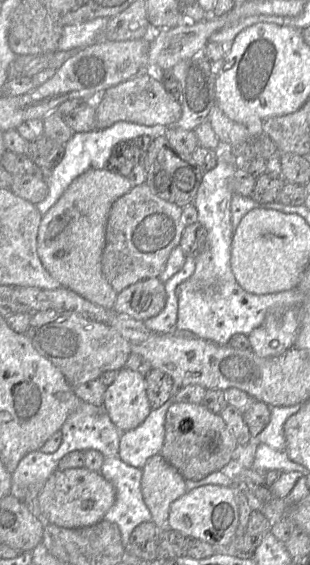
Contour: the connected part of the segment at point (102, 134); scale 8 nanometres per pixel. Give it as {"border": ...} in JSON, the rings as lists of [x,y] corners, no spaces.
{"border":[[[119,121],[112,126],[104,129],[94,129],[88,132],[78,132],[74,133],[70,140],[65,145],[65,154],[61,162],[52,170],[52,174],[50,178],[47,180],[48,184],[48,194],[46,198],[41,201],[40,203],[36,204],[37,209],[39,212],[44,215],[46,212],[59,200],[68,186],[81,174],[84,172],[91,170],[91,169],[104,169],[107,168],[107,162],[109,156],[111,154],[112,148],[120,142],[123,141],[134,141],[135,139],[141,136],[150,136],[155,137],[156,135],[160,134],[164,128],[168,127],[153,127],[153,126],[146,126],[137,123],[132,123],[128,121]]]}

